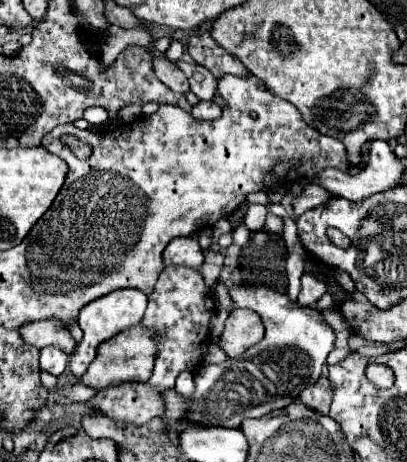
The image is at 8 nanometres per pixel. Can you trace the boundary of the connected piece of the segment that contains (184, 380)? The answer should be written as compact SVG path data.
M181 371L179 377L177 377L177 385L175 385L175 389L177 389L183 397L191 397L191 395L193 395L193 389L195 389L193 373L191 373L191 371Z

